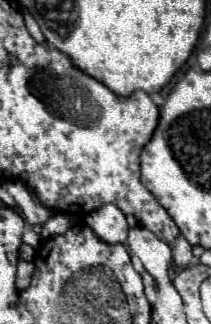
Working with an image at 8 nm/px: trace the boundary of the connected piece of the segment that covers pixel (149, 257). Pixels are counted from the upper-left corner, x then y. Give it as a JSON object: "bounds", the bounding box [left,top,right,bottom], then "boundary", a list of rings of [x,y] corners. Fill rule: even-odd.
{"bounds":[128,226,172,294],"boundary":[[[136,226],[136,228],[130,228],[128,246],[142,260],[144,268],[154,276],[154,280],[158,282],[160,294],[166,292],[166,288],[170,286],[170,278],[168,278],[168,266],[172,262],[170,244],[162,242],[154,232],[146,230],[144,226]]]}

